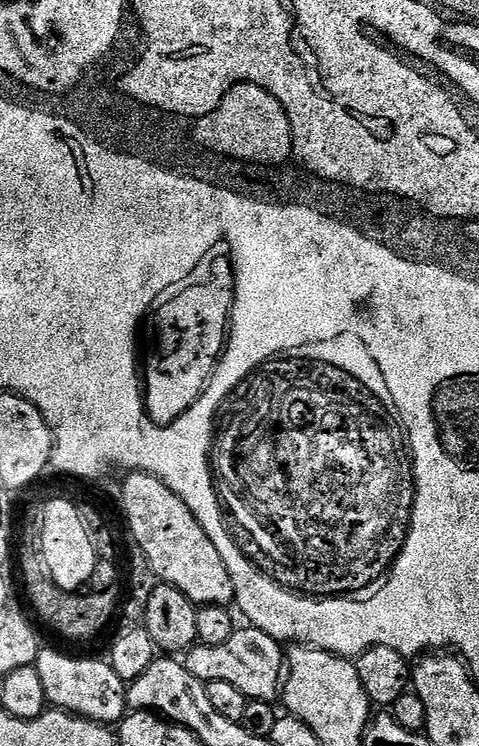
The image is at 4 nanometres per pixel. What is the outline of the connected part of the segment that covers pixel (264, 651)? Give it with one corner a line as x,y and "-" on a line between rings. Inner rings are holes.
251,626
237,627
235,632
228,641
222,645
208,646
203,644
195,645
186,656
188,669
199,680
204,683
212,681
228,682
236,686
248,700
266,700
275,701
282,692
282,677
286,672
286,652
282,647
281,641
270,638
262,630

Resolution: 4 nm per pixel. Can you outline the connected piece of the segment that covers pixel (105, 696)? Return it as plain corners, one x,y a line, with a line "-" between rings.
41,647
34,667
42,678
46,698
53,709
83,716
105,726
119,725
129,711
126,681
118,678
111,663
104,660
75,660
56,648

